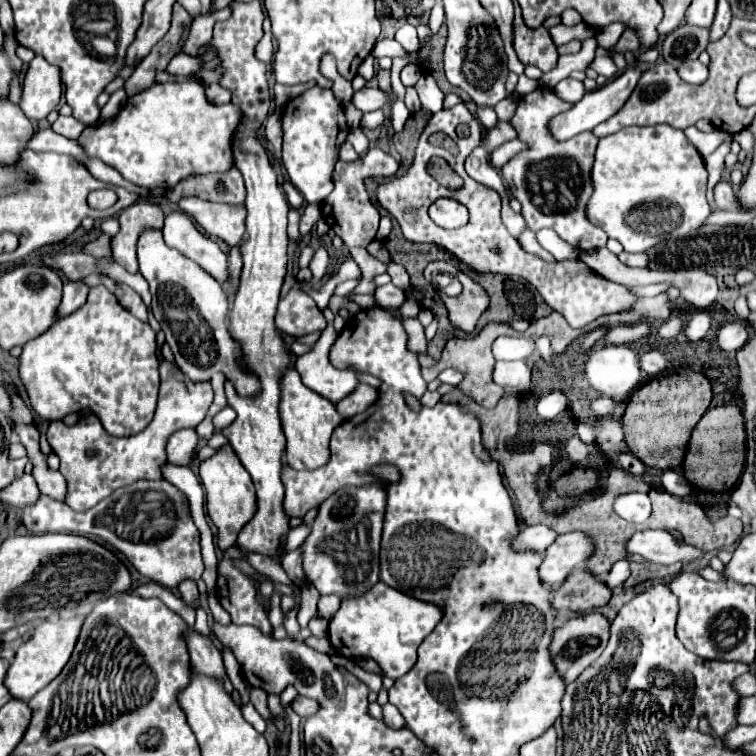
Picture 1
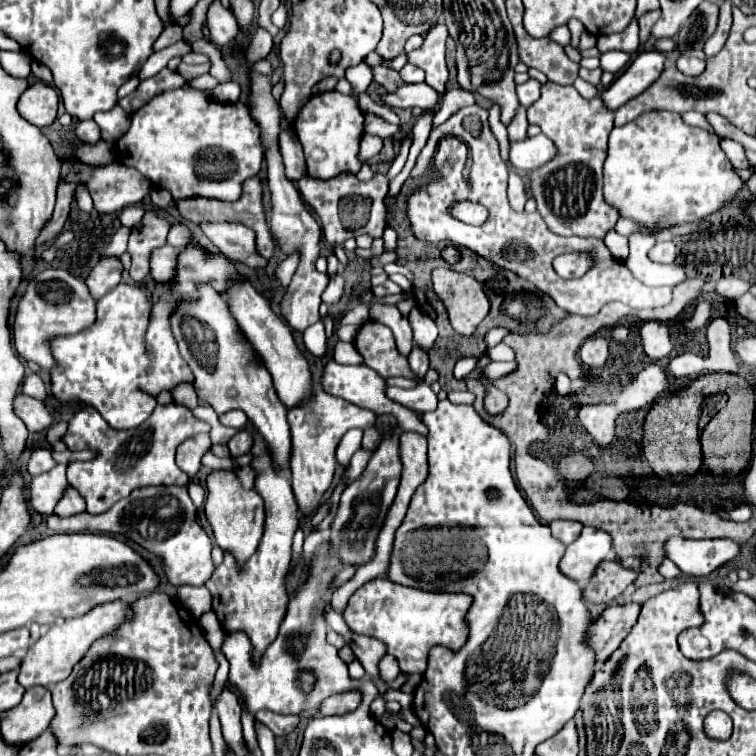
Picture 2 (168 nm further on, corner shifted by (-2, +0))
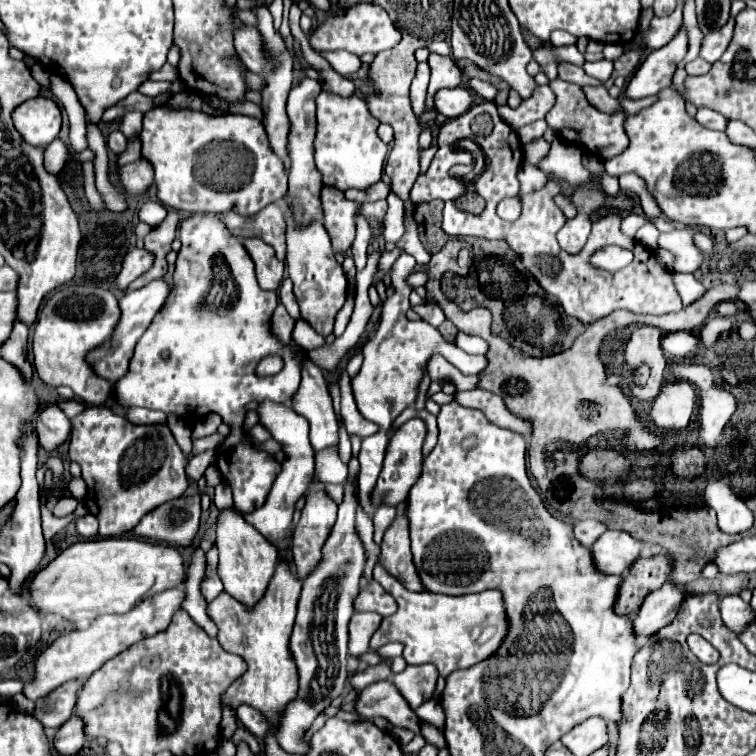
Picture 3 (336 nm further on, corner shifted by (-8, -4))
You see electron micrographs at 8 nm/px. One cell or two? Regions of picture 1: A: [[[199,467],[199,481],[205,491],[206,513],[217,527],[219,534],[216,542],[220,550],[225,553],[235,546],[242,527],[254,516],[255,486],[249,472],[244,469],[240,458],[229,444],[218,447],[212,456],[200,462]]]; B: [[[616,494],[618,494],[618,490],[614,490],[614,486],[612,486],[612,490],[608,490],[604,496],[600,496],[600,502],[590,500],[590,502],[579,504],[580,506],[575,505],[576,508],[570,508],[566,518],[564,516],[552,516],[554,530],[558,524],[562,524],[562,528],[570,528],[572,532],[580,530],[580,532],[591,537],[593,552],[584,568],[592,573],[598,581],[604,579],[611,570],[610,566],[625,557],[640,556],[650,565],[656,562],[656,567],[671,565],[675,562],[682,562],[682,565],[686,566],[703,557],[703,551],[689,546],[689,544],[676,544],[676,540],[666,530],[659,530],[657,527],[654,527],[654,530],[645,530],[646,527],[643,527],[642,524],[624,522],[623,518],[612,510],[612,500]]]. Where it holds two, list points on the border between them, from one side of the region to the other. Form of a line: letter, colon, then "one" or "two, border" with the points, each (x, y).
A: one
B: two, border (642, 528), (637, 530), (624, 544), (624, 552), (627, 556)

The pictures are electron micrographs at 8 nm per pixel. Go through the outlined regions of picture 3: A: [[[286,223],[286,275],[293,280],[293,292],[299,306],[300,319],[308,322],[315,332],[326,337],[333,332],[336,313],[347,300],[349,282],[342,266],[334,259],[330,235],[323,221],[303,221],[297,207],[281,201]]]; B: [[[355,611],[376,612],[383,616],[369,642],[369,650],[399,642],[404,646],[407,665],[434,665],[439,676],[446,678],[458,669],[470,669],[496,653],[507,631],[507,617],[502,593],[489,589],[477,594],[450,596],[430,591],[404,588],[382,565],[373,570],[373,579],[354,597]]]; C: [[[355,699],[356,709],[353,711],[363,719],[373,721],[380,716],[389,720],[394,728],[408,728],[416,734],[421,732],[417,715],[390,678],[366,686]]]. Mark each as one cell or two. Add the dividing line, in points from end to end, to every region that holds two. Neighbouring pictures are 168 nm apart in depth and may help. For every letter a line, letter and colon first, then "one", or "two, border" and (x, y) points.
A: one
B: two, border (373, 579), (395, 600), (395, 611), (383, 617)
C: one

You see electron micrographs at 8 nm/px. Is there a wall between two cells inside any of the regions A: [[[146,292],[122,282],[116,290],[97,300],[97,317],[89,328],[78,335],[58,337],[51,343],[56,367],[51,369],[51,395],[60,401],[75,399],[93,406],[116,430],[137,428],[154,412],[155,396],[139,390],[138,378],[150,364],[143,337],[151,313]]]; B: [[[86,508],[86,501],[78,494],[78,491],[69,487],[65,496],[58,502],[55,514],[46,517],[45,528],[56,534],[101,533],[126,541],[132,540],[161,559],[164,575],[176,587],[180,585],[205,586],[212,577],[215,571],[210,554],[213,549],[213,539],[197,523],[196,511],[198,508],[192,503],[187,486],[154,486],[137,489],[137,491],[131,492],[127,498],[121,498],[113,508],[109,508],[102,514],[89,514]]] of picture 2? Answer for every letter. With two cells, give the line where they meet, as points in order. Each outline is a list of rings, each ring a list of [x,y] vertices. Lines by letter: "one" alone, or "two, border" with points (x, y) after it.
A: one
B: two, border (85, 511), (68, 516), (60, 516), (55, 512)

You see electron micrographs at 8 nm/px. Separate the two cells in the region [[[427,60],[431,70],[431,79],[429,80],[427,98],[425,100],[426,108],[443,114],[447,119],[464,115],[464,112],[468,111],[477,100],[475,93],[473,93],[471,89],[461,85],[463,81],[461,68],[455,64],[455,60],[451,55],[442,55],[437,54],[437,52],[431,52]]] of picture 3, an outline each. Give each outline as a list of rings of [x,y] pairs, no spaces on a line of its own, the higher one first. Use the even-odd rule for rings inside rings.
[[[431,52],[427,60],[431,70],[431,79],[429,80],[425,105],[428,110],[434,110],[436,92],[440,89],[451,89],[460,86],[463,81],[463,73],[461,68],[455,64],[451,55]]]
[[[460,85],[457,88],[440,89],[436,92],[434,110],[451,119],[464,115],[475,102],[475,93],[467,86]]]

